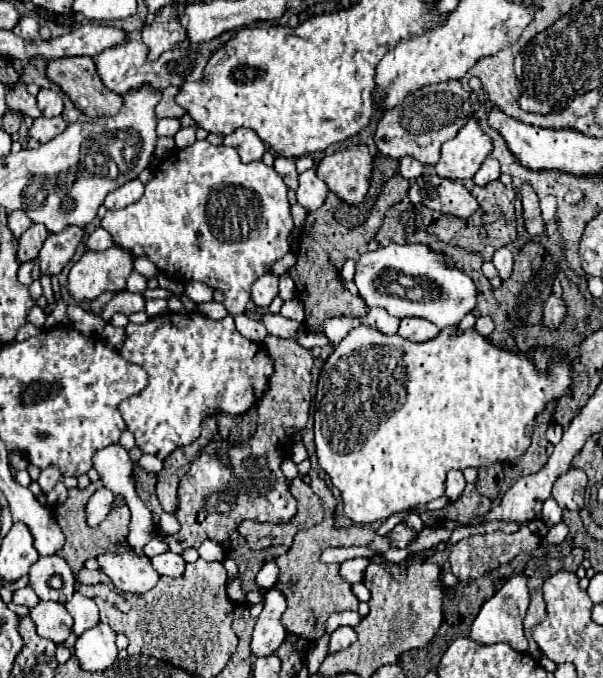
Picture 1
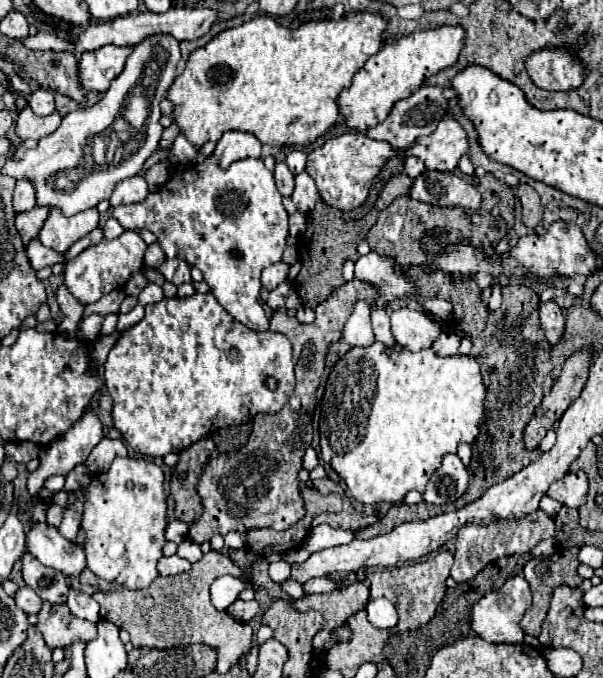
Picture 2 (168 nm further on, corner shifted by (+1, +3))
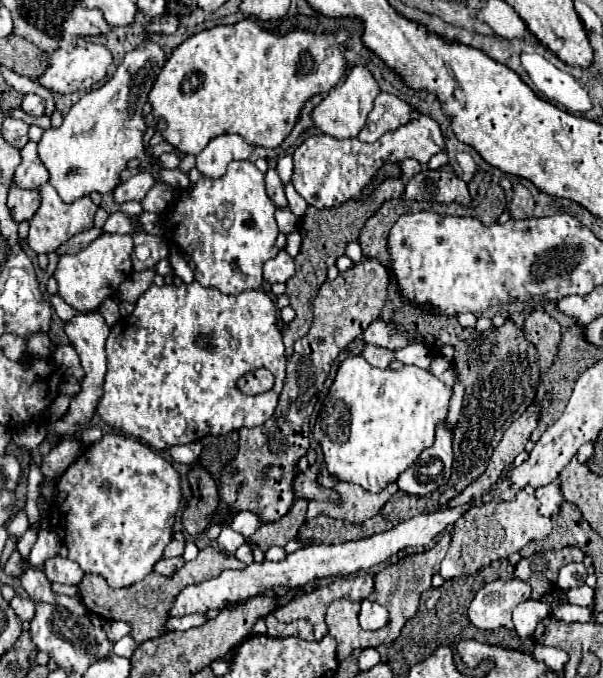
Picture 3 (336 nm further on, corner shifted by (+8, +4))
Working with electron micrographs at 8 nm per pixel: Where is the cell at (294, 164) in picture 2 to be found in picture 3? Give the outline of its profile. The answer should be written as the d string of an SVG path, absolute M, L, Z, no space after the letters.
M285 155L283 159L279 159L277 173L279 173L279 177L281 177L283 183L291 181L291 175L293 175L293 159L291 159L291 155Z

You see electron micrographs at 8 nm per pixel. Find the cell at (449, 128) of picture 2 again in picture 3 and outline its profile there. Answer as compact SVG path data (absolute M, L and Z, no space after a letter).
M417 115L407 125L401 125L395 131L387 131L375 143L363 143L355 139L335 139L331 135L313 135L305 139L293 153L293 187L307 201L307 205L315 205L317 209L337 207L349 199L355 199L367 181L387 163L401 163L405 159L417 159L425 165L435 153L443 151L443 135L439 125L427 117Z

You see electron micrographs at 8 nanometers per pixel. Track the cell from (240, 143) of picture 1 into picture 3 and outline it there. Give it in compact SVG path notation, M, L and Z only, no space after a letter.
M219 135L197 155L197 169L201 175L219 179L227 165L235 159L249 159L253 147L239 135Z

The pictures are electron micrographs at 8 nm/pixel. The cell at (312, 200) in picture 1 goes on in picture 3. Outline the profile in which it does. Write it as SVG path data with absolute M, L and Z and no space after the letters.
M291 183L285 185L285 193L287 193L287 201L289 201L289 209L293 211L293 215L297 217L303 217L305 209L307 209L307 203L303 201L303 197L295 191L295 187Z

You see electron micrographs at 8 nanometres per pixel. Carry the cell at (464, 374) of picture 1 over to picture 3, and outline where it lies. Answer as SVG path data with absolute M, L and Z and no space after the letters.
M347 357L337 371L337 377L329 389L323 409L313 427L313 435L319 441L325 457L327 471L337 481L349 481L361 485L371 493L379 493L389 483L397 481L403 469L411 467L415 457L435 439L435 425L447 417L451 391L431 377L427 369L405 365L401 371L375 369L363 357Z

